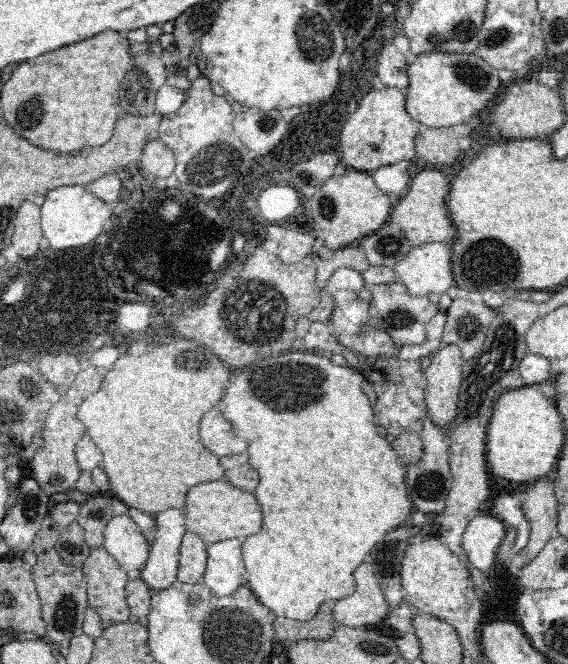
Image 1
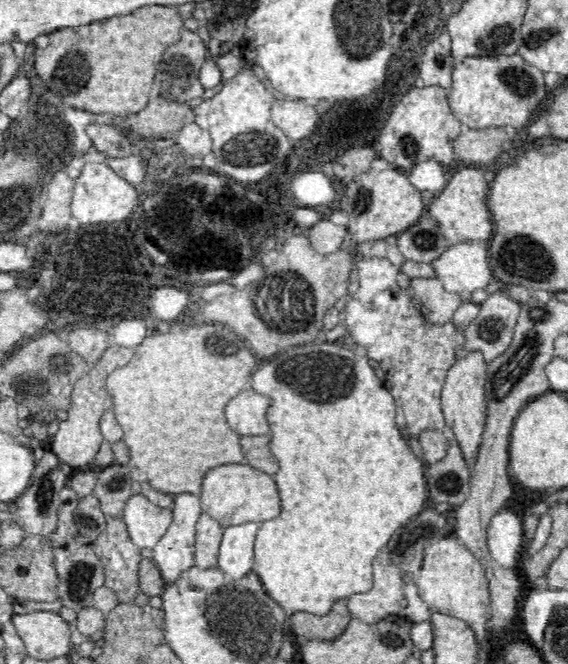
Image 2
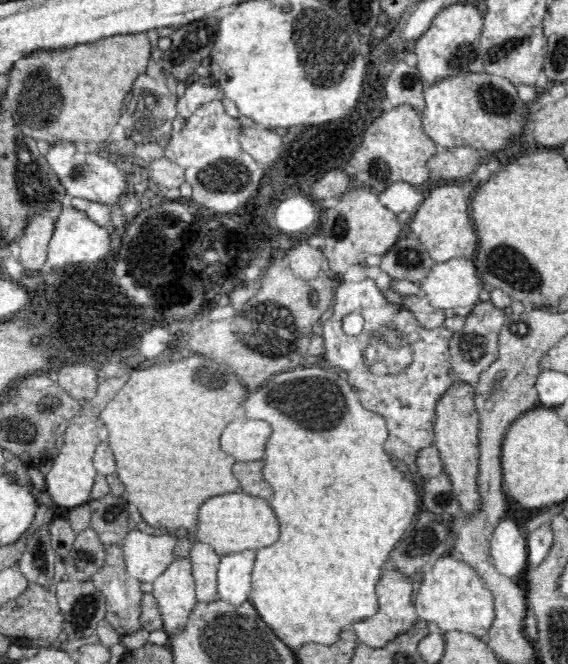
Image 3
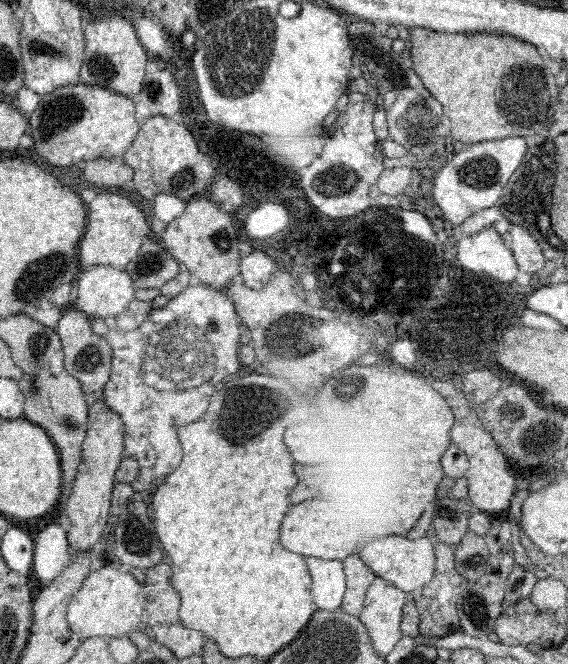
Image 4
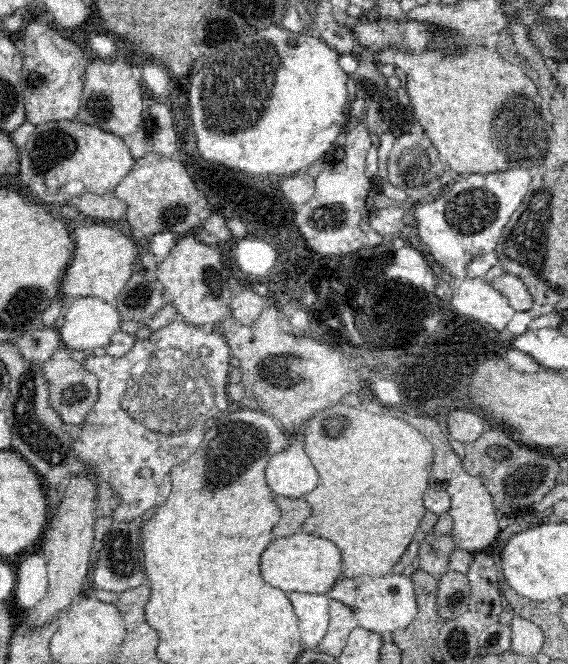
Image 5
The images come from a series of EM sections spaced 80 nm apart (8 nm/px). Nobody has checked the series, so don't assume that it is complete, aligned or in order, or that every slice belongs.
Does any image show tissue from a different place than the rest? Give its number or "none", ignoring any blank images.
none

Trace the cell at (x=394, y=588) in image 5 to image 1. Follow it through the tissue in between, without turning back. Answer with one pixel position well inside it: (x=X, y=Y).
(x=123, y=540)

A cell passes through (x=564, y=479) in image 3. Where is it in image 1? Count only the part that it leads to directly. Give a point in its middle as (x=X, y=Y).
(x=525, y=434)

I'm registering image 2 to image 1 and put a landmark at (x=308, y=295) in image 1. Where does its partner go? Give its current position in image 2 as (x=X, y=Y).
(x=332, y=278)

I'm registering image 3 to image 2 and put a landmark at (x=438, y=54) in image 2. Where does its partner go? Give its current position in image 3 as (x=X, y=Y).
(x=400, y=65)

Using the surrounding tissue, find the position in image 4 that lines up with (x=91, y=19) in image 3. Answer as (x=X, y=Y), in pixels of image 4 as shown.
(x=476, y=19)

